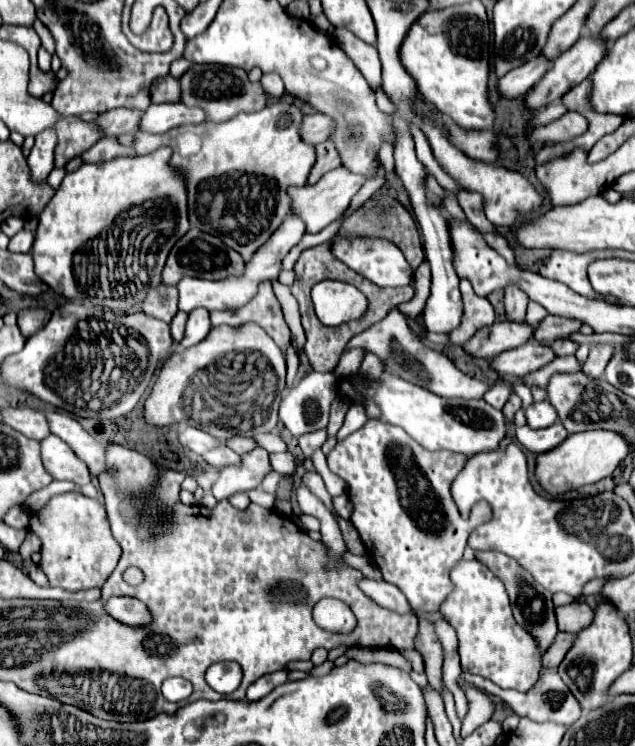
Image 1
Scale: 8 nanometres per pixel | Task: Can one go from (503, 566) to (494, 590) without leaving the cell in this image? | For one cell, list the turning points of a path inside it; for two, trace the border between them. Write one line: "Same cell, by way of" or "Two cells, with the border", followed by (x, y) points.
Two cells, with the border (476, 558), (502, 581), (508, 594), (516, 623), (522, 629), (525, 629), (525, 632), (529, 633)

